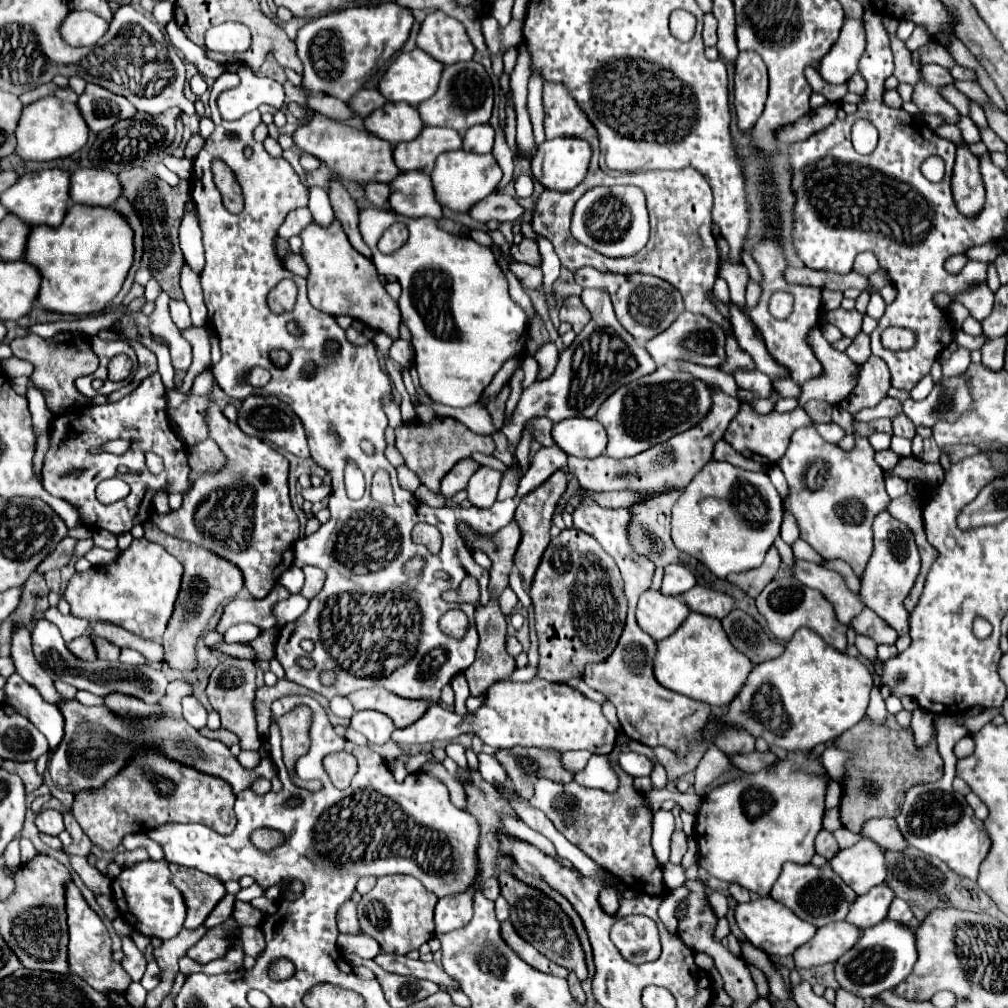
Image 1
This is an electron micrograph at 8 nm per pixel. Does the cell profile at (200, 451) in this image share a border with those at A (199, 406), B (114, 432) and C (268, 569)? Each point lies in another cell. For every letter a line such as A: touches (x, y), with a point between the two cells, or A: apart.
A: touches (199, 442)
B: touches (189, 466)
C: touches (220, 452)

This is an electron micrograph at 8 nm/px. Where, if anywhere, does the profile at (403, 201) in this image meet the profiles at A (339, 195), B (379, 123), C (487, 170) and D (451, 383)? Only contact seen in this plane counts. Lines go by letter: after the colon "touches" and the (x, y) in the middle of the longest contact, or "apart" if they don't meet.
A: apart
B: apart
C: touches (434, 191)
D: touches (410, 216)

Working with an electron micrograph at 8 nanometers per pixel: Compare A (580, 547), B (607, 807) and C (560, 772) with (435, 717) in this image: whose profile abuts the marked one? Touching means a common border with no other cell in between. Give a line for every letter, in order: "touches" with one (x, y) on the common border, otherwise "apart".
A: touches (550, 680)
B: touches (614, 746)
C: touches (531, 746)

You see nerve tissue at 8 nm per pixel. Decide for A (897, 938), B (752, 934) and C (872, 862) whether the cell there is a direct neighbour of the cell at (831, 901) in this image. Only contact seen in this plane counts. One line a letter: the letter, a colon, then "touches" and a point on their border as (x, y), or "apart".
A: apart
B: touches (793, 912)
C: touches (842, 879)

